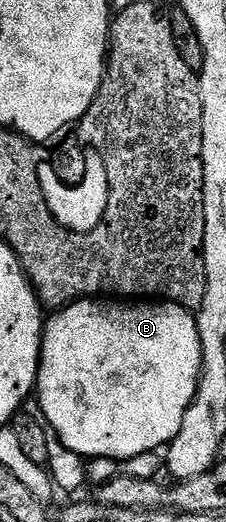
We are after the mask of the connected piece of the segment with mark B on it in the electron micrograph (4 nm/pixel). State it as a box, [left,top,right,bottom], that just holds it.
[35,299,203,463]

